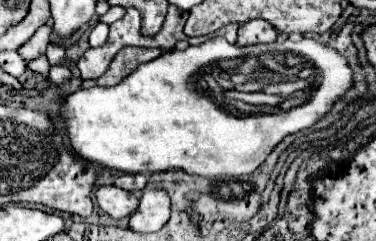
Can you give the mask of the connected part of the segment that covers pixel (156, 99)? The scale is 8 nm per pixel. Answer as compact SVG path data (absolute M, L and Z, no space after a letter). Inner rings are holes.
M216 36L198 46L188 46L184 52L170 50L160 54L152 62L136 68L118 86L96 86L74 92L64 104L62 118L68 124L74 152L106 168L134 174L144 174L146 170L184 170L204 178L236 178L252 174L286 136L322 120L352 86L354 74L346 58L312 38L288 38L282 44L236 46ZM260 52L296 52L304 56L312 64L318 80L310 100L300 104L300 108L292 108L292 112L276 112L276 116L228 116L228 112L220 112L208 96L200 96L200 92L192 88L192 76L196 76L204 64L228 60L228 56L260 56Z

